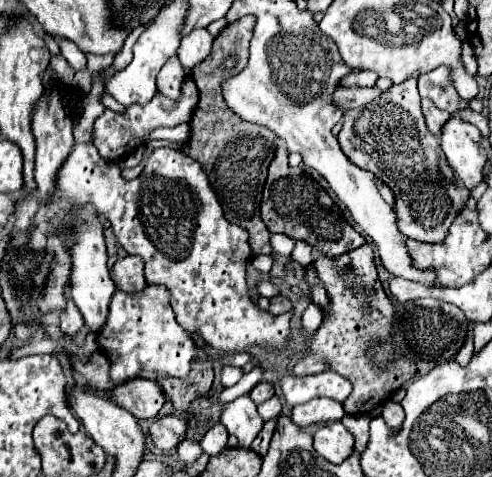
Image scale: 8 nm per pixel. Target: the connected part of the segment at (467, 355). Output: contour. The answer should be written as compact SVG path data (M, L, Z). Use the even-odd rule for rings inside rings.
M470 331L468 333L465 343L455 355L455 360L457 360L457 362L461 364L461 366L466 366L469 363L469 360L471 359L473 352L474 352L473 334Z

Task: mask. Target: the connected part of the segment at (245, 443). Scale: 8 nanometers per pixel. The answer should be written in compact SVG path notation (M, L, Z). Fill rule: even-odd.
M239 396L233 402L221 404L221 424L231 436L239 440L241 448L249 448L263 428L263 420L257 414L257 406L249 396Z

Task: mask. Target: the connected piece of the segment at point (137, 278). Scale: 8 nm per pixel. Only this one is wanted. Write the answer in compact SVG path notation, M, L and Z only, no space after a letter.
M125 256L117 260L111 268L111 278L115 286L123 292L137 292L145 288L145 276L143 276L143 260L137 256Z

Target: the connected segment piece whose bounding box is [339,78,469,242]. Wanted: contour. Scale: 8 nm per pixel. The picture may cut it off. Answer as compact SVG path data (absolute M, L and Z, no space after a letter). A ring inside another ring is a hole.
M409 78L401 86L391 86L381 96L377 96L377 102L369 102L363 108L347 110L343 116L343 128L339 132L339 144L351 162L355 162L359 168L373 172L387 186L393 188L395 212L399 216L397 226L407 238L417 242L441 242L441 238L445 238L451 222L465 208L469 190L465 186L449 184L437 170L439 140L425 126L425 118L421 112L421 96L417 92L417 78Z

